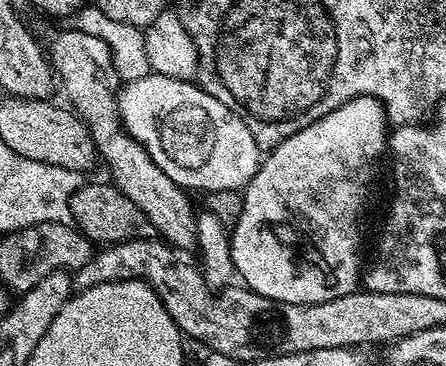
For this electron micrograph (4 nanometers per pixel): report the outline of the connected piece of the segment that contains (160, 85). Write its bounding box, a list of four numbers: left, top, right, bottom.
[117,71,262,193]

